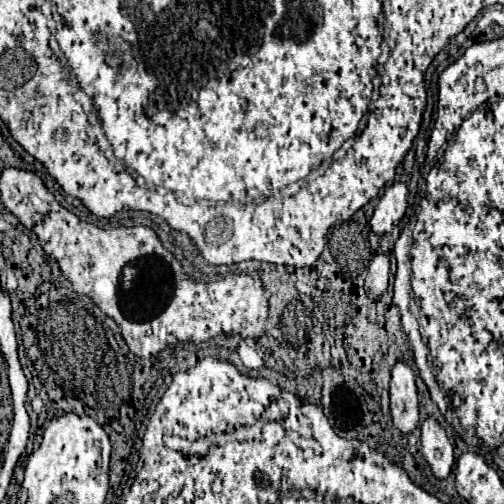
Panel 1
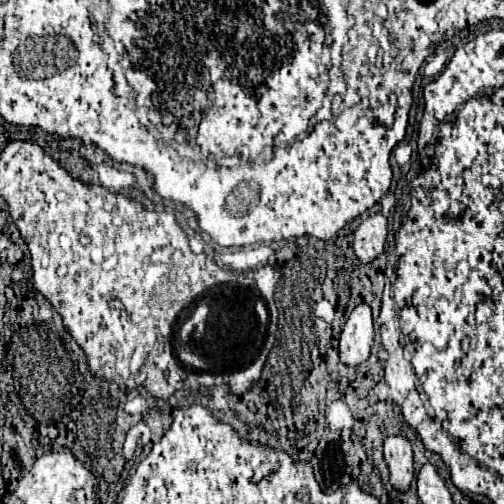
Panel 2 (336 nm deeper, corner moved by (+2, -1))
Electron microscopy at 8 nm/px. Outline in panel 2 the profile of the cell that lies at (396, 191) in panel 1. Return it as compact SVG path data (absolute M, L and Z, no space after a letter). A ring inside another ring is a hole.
M372 213L370 217L366 217L354 233L352 247L358 259L362 263L368 263L376 255L380 255L384 251L386 235L388 235L388 221L382 213Z

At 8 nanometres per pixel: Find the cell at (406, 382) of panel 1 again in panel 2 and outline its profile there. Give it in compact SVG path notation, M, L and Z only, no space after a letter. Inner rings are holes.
M388 435L384 439L384 459L388 463L390 483L394 485L394 489L408 489L414 477L414 457L410 441L402 435Z

